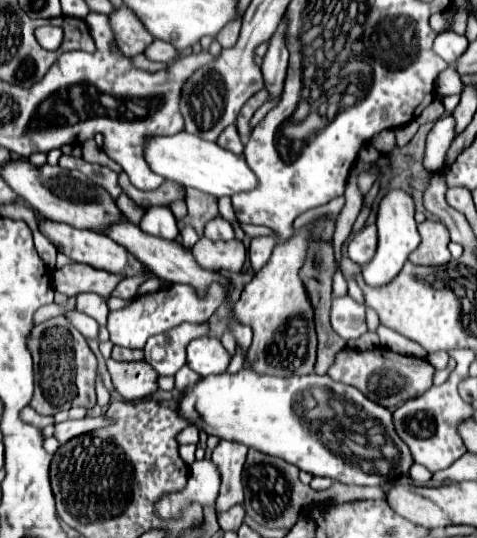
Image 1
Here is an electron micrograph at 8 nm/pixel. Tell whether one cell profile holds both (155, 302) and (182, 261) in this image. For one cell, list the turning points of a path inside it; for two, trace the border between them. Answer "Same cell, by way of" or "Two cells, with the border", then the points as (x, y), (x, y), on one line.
Two cells, with the border (164, 284), (187, 284), (196, 287), (198, 294), (204, 295), (206, 290), (210, 288), (211, 283), (219, 282), (228, 291)

